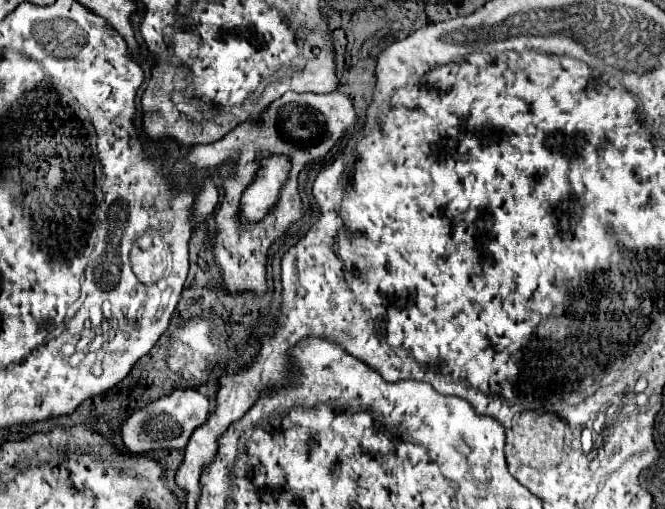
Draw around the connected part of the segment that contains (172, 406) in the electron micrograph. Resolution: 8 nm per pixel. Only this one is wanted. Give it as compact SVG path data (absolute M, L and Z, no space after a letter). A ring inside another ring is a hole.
M191 388L175 390L173 394L151 400L143 408L129 414L121 424L121 440L131 454L145 454L163 448L183 450L193 430L199 428L207 416L209 416L209 398Z

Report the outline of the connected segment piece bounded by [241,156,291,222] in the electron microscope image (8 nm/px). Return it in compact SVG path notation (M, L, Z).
M271 156L263 160L257 180L243 192L241 218L245 222L261 220L279 198L279 190L289 174L289 160L285 156Z

